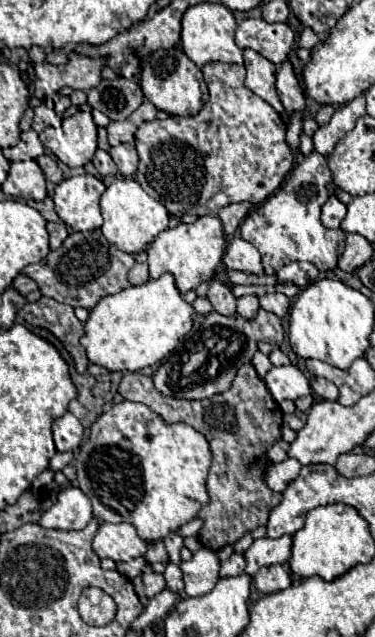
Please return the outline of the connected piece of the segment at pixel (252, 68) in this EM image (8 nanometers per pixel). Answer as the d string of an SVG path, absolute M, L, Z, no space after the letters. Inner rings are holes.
M245 49L243 57L245 57L245 67L247 67L245 87L251 89L261 99L265 99L275 111L281 111L283 105L275 91L275 71L277 71L275 65L253 49Z

